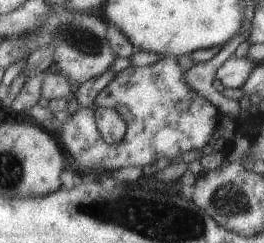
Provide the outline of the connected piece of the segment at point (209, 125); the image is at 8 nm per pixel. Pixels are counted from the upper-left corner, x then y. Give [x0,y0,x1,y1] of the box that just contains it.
[55,55,219,174]

